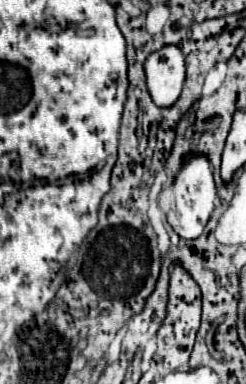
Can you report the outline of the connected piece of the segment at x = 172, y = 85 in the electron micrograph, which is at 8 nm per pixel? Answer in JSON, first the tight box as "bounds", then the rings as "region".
{"bounds":[145,51,185,107],"region":[[[155,51],[145,61],[147,87],[159,107],[171,107],[185,83],[185,57],[179,51]]]}

